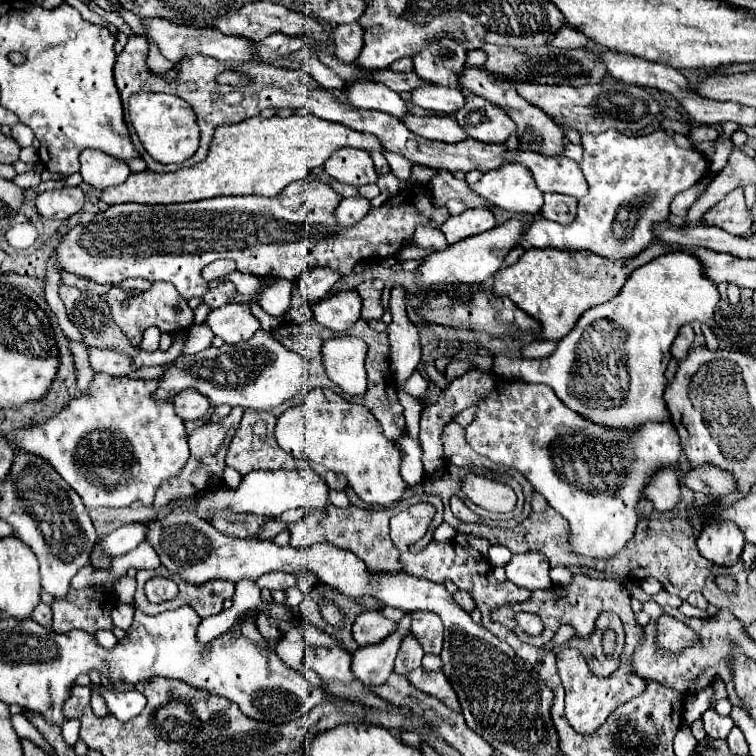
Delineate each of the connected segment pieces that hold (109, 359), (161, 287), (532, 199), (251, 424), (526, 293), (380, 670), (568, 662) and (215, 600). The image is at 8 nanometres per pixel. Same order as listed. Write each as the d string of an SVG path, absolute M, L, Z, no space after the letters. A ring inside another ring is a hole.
M89 348L87 356L93 372L103 372L109 376L125 376L127 372L133 370L131 358L127 358L125 354L117 354L115 350Z
M153 284L149 290L135 294L131 290L123 290L121 286L113 286L109 288L101 298L105 300L105 304L111 308L113 320L119 324L119 328L123 330L123 334L129 338L131 346L139 346L143 332L151 326L157 326L161 332L167 334L177 334L177 332L185 332L189 330L189 326L193 324L193 310L189 308L187 302L177 302L177 292L167 284Z
M505 164L489 174L483 174L481 180L471 188L507 212L535 214L541 210L543 192L537 190L533 174L529 174L525 166Z
M283 402L281 406L275 406L273 410L265 410L265 412L255 412L255 410L245 410L245 416L229 444L227 450L227 464L233 466L235 470L239 470L241 474L251 472L251 470L297 470L299 464L293 456L285 454L285 450L281 450L281 446L277 446L275 440L275 424L277 418L289 408L291 402Z
M529 248L517 264L505 266L495 274L493 292L497 296L509 296L521 310L537 318L541 322L539 338L561 340L587 308L613 298L625 280L627 272L623 266L593 252Z
M405 616L399 622L399 628L389 634L389 638L383 638L381 642L373 646L363 646L357 652L353 652L353 674L359 682L365 686L379 686L385 684L389 674L393 672L395 654L403 642L403 638L409 634L411 618Z
M561 650L557 654L557 670L565 688L565 716L569 720L569 724L583 734L593 732L595 728L599 728L607 716L623 702L639 696L645 688L645 680L637 674L631 672L629 660L621 660L621 666L609 676L609 678L595 678L595 674L587 668L585 660L581 658L581 654L577 650Z
M159 566L157 570L139 570L137 572L137 592L135 592L135 606L139 606L145 614L159 614L165 610L175 610L181 606L191 606L201 618L219 614L223 610L223 602L227 598L231 598L235 592L235 584L233 582L225 582L225 580L213 580L213 582L205 582L201 586L193 586L189 582L185 582L181 576L177 574L169 574L169 570L165 570L163 566ZM155 576L165 576L171 578L173 582L177 582L179 586L179 594L163 604L151 604L143 592L143 586L149 578Z

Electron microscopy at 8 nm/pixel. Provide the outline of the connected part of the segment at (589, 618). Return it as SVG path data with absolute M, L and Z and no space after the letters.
M579 572L579 574L573 574L573 582L565 584L565 586L555 584L555 586L551 586L549 590L535 590L535 592L531 594L531 598L525 600L525 602L515 602L515 604L499 606L497 610L491 610L491 618L493 618L493 622L499 622L499 624L507 626L507 628L513 630L513 632L519 632L519 628L517 628L517 624L515 624L515 618L513 618L515 612L531 612L531 614L537 614L537 616L543 620L545 630L543 630L543 634L537 636L537 638L525 634L525 642L541 648L543 644L547 644L547 642L555 636L555 632L559 630L561 624L571 624L571 626L575 628L575 636L577 636L577 638L589 638L589 636L595 632L595 622L597 622L599 614L601 614L601 612L615 612L615 614L621 618L621 622L623 622L625 634L627 634L627 638L629 638L625 646L627 646L627 650L629 650L629 654L631 654L633 648L637 646L639 636L641 636L643 630L641 630L641 626L635 622L635 616L633 616L633 610L631 610L631 606L629 606L629 600L631 600L631 596L629 596L627 588L625 588L619 580L599 580L599 578L591 578L591 576Z

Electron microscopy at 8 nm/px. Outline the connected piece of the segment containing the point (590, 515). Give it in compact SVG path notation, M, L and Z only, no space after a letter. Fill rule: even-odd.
M499 380L497 386L495 386L495 390L493 390L485 400L479 402L477 416L475 416L475 420L467 426L467 442L469 442L469 446L471 446L477 454L487 456L487 458L493 460L493 462L501 462L501 464L507 464L507 466L517 468L517 470L531 482L531 486L547 498L549 506L551 506L553 510L557 510L557 512L569 522L569 546L571 546L571 550L573 550L575 554L589 556L589 558L599 558L599 560L607 560L607 558L615 556L615 554L627 544L627 540L633 538L635 528L637 528L637 522L639 522L637 504L639 504L641 498L643 498L643 490L645 490L649 478L653 478L653 474L657 474L657 470L677 464L679 454L681 454L679 438L677 438L677 432L673 430L673 424L671 424L671 422L647 422L647 424L641 424L641 426L635 428L635 430L607 428L607 426L595 424L595 422L583 418L581 414L569 410L569 408L553 394L553 390L551 390L547 384L525 384L525 382L519 382L519 380Z

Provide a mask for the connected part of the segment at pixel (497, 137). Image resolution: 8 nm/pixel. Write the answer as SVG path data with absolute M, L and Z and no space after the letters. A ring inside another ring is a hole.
M475 94L467 96L467 102L455 114L455 120L469 138L487 144L501 144L517 130L517 126L507 118L507 114L499 106Z

